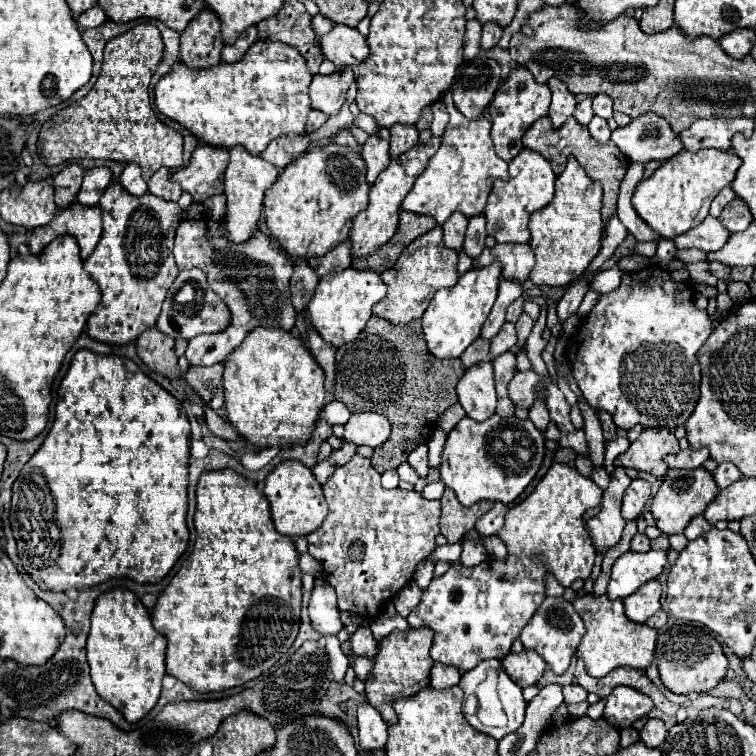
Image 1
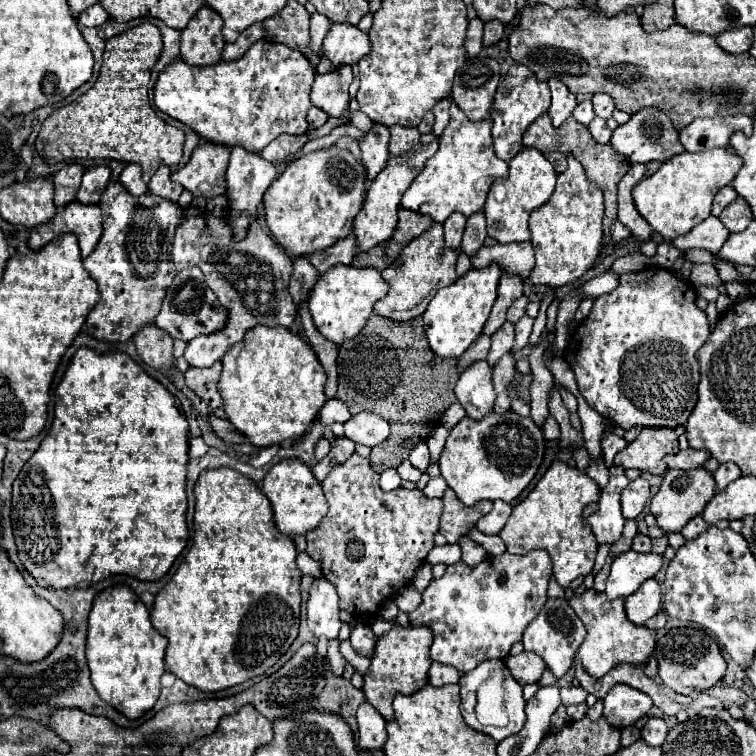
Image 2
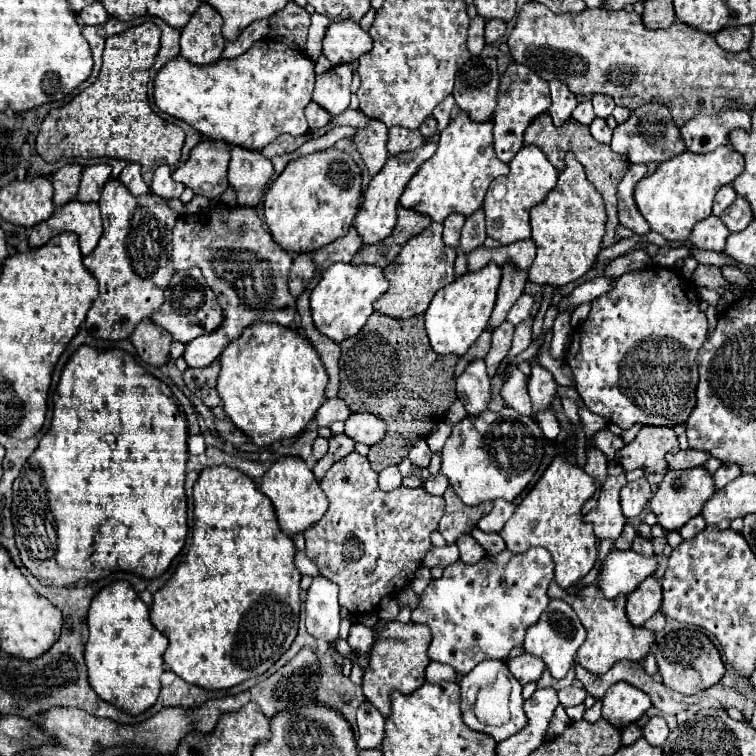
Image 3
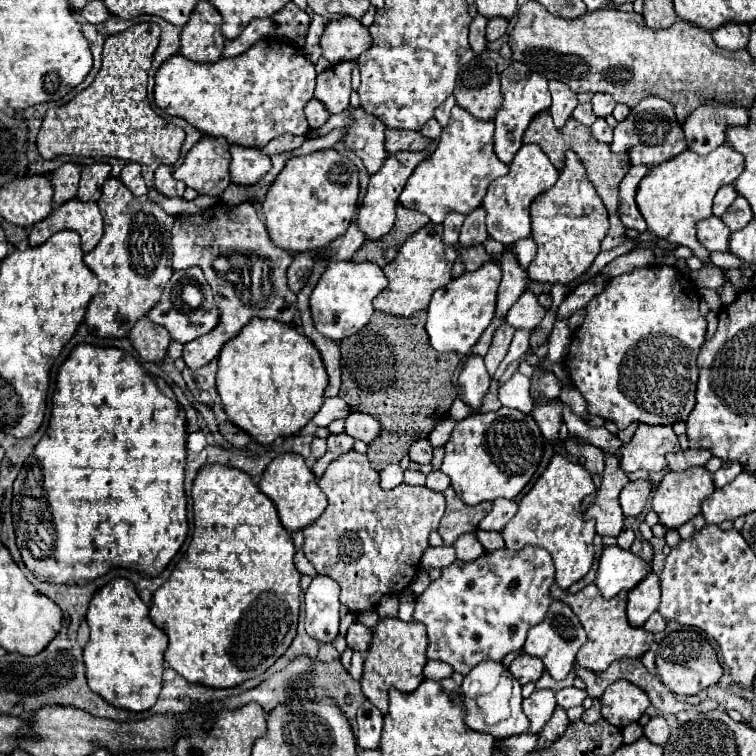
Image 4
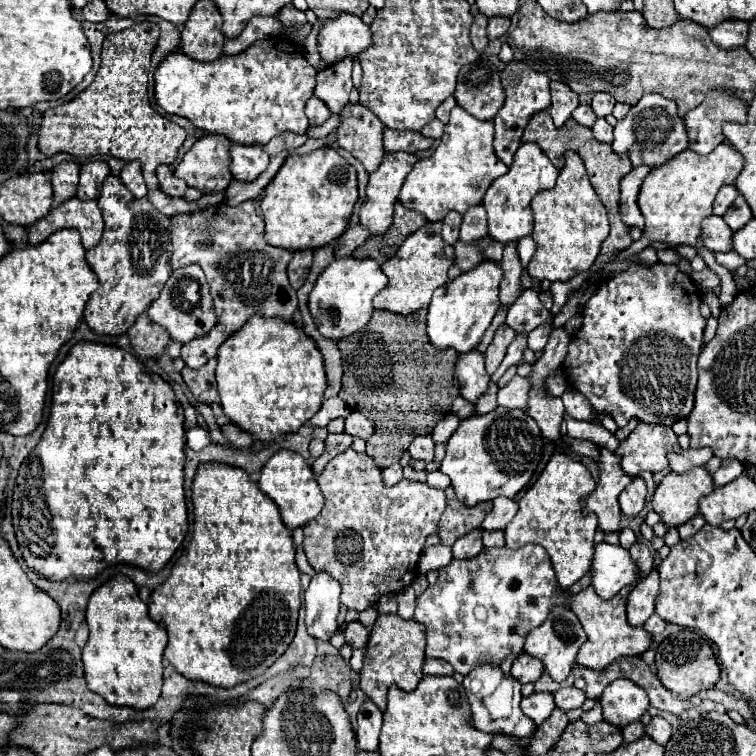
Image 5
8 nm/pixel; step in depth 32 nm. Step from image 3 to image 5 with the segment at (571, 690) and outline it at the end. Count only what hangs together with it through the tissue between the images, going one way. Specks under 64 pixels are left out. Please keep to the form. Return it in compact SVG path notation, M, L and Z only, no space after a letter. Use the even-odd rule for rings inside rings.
M564 688L564 690L558 690L552 694L554 696L554 704L556 708L560 708L562 712L570 712L574 708L580 708L586 700L586 694L578 688Z

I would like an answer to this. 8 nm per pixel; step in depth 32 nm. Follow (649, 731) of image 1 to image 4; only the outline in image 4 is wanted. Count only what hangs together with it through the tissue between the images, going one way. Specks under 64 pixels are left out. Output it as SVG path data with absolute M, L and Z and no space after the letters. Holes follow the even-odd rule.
M654 716L646 726L644 726L644 736L654 742L654 744L660 744L664 746L668 736L670 736L670 726L668 722L662 718L662 716Z

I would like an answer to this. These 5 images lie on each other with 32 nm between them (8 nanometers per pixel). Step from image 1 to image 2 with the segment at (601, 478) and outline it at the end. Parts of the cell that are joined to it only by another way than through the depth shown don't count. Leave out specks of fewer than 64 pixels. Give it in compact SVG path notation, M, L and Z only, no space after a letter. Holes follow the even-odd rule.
M602 456L596 458L596 460L590 460L590 466L586 468L586 474L588 474L590 478L594 478L600 488L604 488L604 486L608 484L608 468L606 468Z

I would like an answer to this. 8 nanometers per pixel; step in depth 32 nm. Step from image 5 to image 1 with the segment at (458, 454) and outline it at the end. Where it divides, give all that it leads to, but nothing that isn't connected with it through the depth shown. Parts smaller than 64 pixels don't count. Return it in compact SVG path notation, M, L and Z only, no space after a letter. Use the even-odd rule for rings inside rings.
M494 414L484 422L476 422L466 416L448 434L442 452L440 476L446 486L456 492L464 506L472 506L480 500L500 500L510 504L534 480L542 464L544 450L544 434L532 424L530 418L502 418Z

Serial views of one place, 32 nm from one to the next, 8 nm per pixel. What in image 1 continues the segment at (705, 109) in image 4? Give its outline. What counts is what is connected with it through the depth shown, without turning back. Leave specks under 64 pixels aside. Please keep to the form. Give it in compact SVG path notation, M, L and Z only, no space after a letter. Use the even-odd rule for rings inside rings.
M736 116L736 118L708 118L694 120L690 128L680 132L680 140L688 152L698 152L704 148L728 150L730 140L736 132L742 132L746 138L752 136L754 120Z

